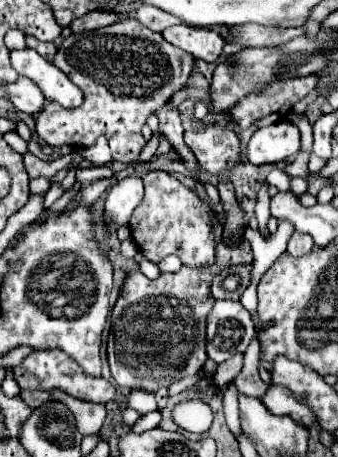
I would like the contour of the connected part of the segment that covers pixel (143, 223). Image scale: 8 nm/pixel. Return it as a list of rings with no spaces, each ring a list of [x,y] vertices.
[[[148,171],[144,177],[144,199],[130,219],[132,239],[148,261],[162,261],[168,255],[178,255],[188,267],[208,267],[214,263],[212,221],[214,209],[196,191],[184,187],[166,171]]]

